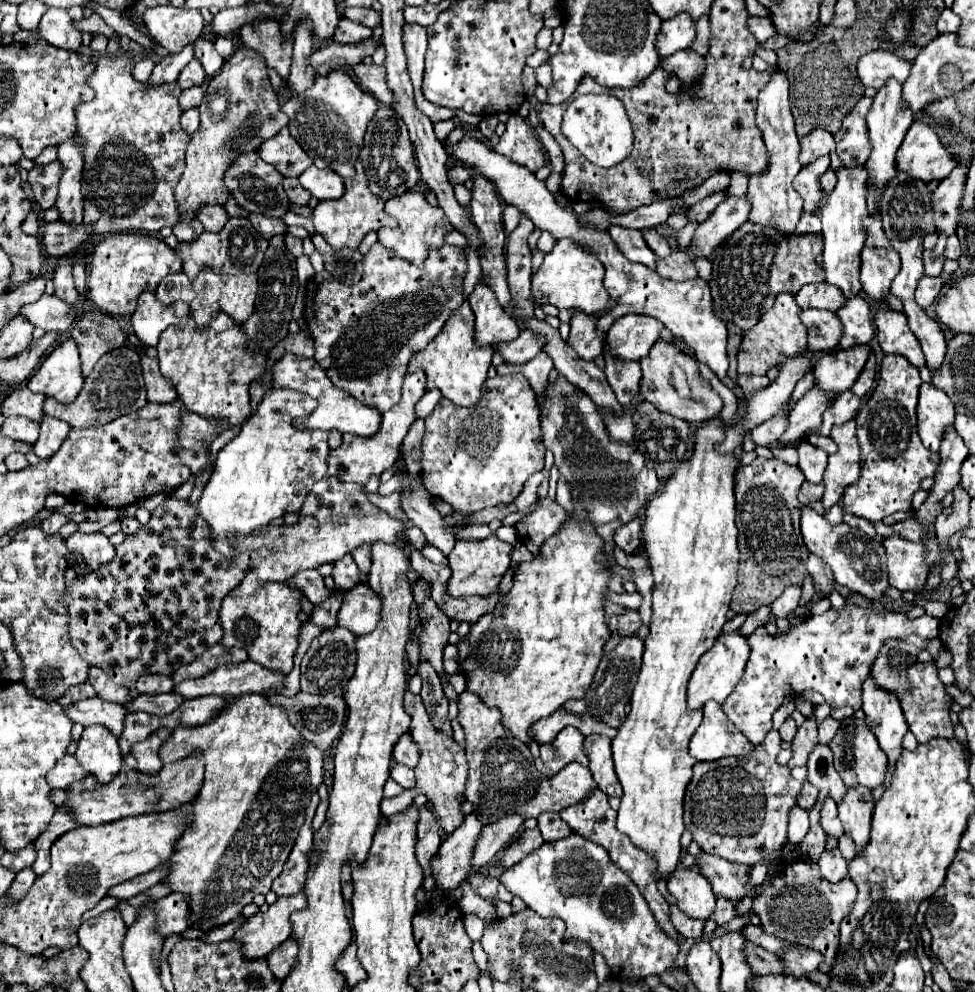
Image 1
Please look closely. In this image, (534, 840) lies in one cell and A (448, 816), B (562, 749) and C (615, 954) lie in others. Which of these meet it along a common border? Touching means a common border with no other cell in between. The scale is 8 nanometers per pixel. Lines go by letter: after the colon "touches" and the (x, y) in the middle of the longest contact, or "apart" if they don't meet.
A: apart
B: apart
C: touches (524, 857)

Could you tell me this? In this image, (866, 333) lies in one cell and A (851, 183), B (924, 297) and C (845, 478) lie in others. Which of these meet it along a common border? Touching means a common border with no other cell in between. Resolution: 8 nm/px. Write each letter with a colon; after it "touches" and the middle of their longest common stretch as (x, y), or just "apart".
A: touches (854, 295)
B: apart
C: apart

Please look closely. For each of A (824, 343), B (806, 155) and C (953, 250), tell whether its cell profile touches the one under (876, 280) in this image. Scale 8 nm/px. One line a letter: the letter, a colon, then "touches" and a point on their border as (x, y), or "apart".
A: apart
B: apart
C: apart

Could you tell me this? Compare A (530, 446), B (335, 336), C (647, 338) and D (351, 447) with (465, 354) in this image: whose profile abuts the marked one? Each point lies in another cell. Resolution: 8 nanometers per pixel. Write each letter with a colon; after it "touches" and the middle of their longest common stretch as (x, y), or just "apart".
A: touches (481, 395)
B: touches (441, 328)
C: apart
D: touches (425, 379)

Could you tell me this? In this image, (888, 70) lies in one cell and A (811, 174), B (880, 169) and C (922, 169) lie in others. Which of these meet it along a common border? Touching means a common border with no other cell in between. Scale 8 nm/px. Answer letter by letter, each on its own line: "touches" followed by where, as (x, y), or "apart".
A: apart
B: touches (888, 79)
C: apart

